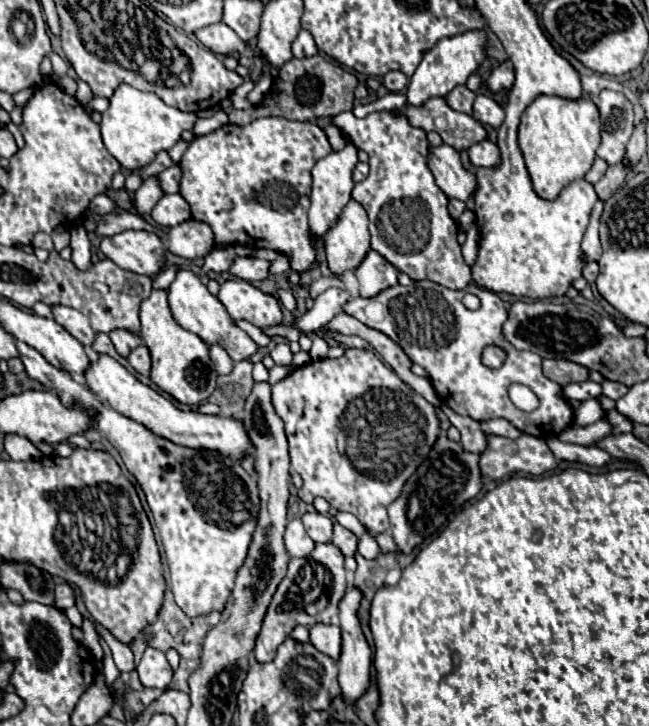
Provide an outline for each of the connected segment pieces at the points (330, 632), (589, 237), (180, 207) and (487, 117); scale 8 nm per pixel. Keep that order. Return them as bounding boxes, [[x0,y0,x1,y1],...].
[[310,624,342,662],[582,200,602,262],[152,194,192,228],[474,96,505,128]]

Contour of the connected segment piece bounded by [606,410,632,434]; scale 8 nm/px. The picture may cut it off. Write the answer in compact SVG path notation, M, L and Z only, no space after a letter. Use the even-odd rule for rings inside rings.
M606 412L606 416L610 416L610 420L614 420L614 434L622 434L622 432L632 432L632 424L630 420L626 420L624 416L618 416L618 412Z

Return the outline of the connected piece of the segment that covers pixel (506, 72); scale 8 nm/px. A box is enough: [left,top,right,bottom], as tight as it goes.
[488,60,514,92]

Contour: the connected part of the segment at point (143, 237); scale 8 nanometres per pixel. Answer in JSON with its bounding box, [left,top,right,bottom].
[100,230,166,278]

